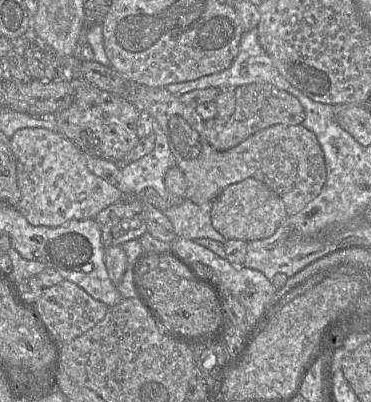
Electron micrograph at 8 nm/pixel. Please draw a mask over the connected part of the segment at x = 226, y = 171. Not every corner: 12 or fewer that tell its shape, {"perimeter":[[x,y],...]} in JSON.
{"perimeter":[[131,82],[186,179],[212,202],[254,178],[293,216],[326,182],[322,148],[301,124],[276,124],[231,149],[208,143],[195,108]]}

